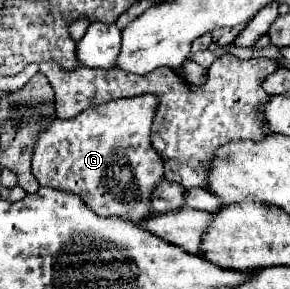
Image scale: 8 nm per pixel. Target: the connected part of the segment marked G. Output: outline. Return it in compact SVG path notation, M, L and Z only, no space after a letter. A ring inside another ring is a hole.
M140 95L130 99L116 99L104 105L94 105L72 119L52 117L48 125L38 131L34 153L32 153L32 173L42 187L52 187L60 191L84 193L84 201L94 209L94 213L104 217L122 217L136 225L142 225L152 215L152 191L164 177L162 157L150 145L150 125L156 111L154 95Z

